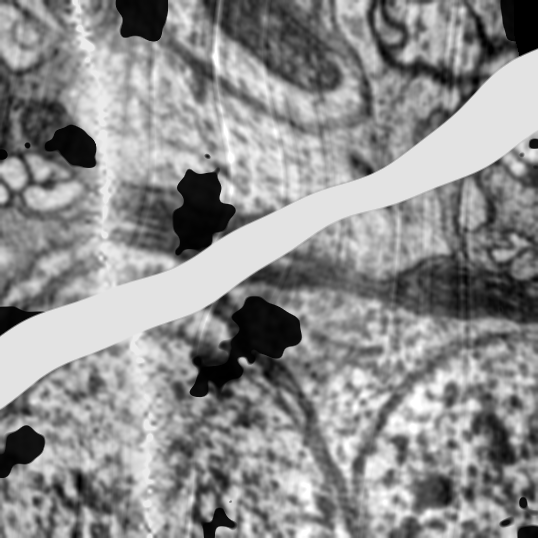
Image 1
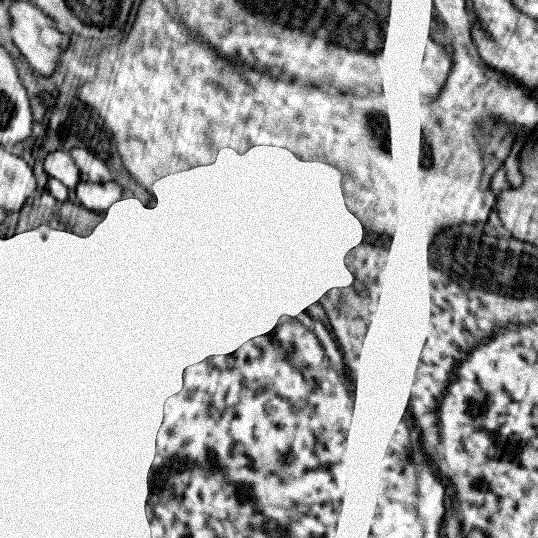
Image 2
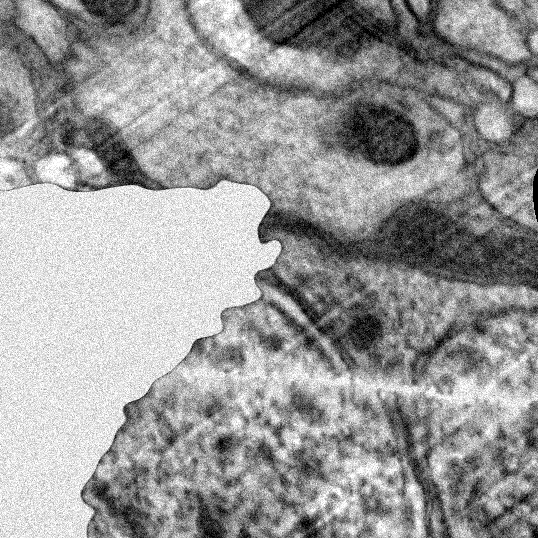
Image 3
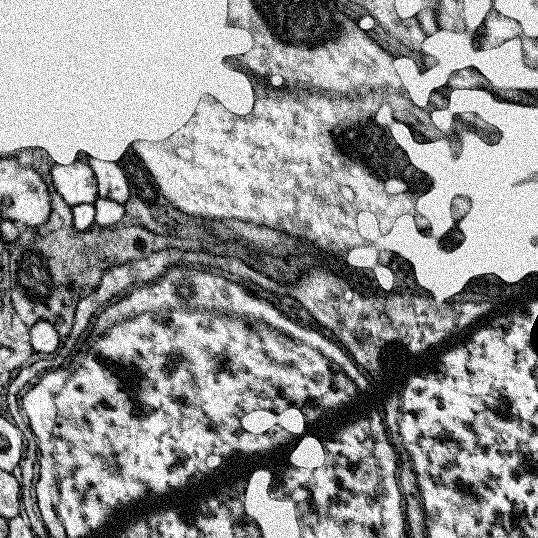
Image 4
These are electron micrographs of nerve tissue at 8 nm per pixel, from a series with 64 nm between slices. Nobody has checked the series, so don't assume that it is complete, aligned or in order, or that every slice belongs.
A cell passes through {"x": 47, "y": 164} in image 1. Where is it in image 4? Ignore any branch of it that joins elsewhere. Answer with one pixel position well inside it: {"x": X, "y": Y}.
{"x": 112, "y": 184}

